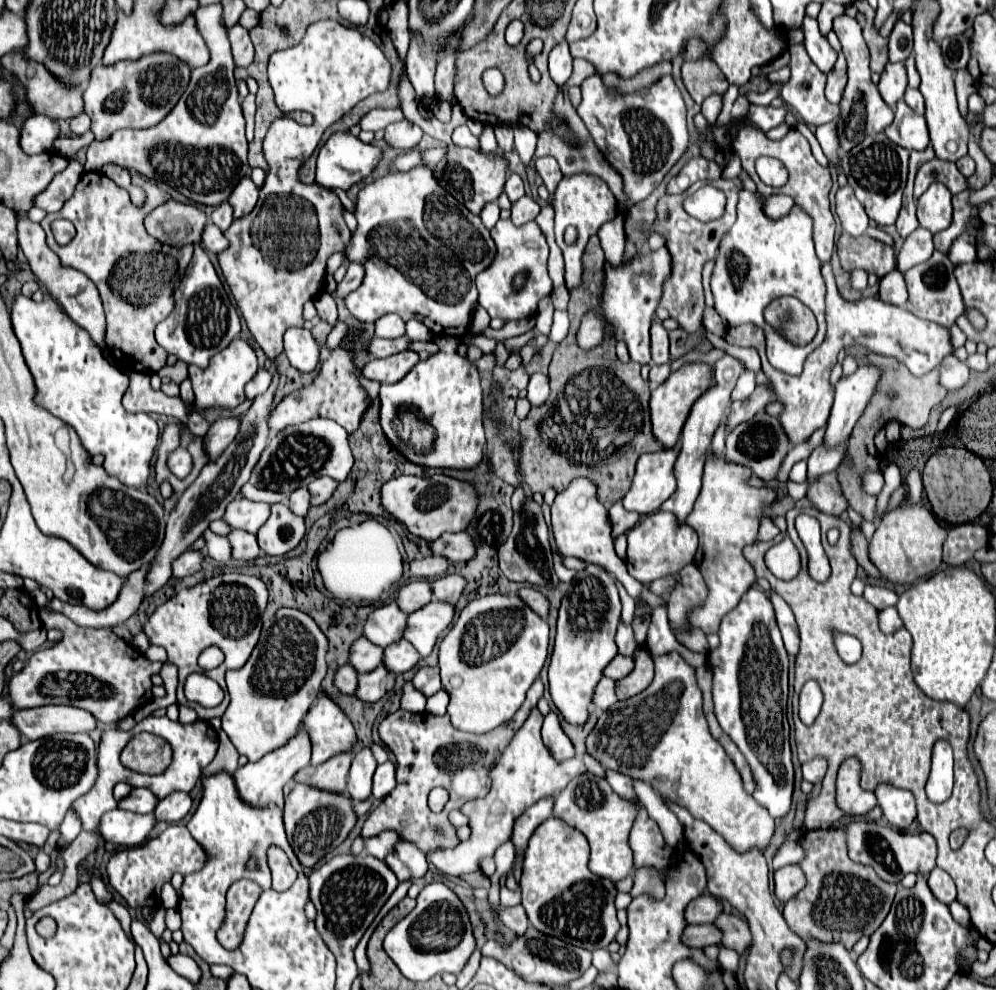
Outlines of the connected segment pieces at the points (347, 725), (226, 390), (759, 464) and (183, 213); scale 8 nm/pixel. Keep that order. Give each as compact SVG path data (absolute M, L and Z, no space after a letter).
M322 693L310 707L302 721L302 727L306 729L312 743L310 765L320 765L336 753L354 749L354 727L348 715L328 693Z
M238 337L224 351L220 351L216 357L212 357L210 365L206 369L190 365L188 371L190 371L192 389L194 389L194 405L192 405L194 411L190 411L188 427L190 427L190 431L194 435L202 435L204 437L208 433L208 429L210 429L210 421L202 413L208 411L208 409L226 409L226 411L232 411L240 403L244 403L246 401L244 387L256 375L256 371L258 371L258 359L256 359L254 349L244 339Z
M766 411L758 413L756 417L752 417L746 423L740 423L726 437L726 459L728 461L738 461L740 465L750 467L764 481L772 481L772 479L778 477L782 461L784 461L784 457L788 455L790 449L792 449L792 445L790 445L790 439L784 431L780 419L768 415Z
M170 199L146 217L148 235L168 245L200 243L208 217L193 203L182 203Z

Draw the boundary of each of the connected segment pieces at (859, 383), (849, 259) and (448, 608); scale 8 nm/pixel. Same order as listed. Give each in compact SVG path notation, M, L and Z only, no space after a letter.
M864 363L856 369L856 373L842 377L834 385L836 399L826 425L826 435L824 435L826 445L838 445L840 441L848 439L852 427L862 417L866 405L876 393L880 377L882 377L880 367Z
M842 233L836 247L838 247L840 265L846 271L866 269L868 273L876 273L878 277L884 277L896 267L892 247L868 235L850 237L848 233Z
M430 601L430 605L410 613L404 639L408 639L422 657L428 657L442 631L454 621L454 605L446 601Z

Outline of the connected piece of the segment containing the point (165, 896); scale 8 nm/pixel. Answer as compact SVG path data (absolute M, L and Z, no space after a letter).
M166 883L166 885L162 887L160 899L162 899L162 905L164 905L166 909L168 909L168 907L174 907L174 909L176 909L176 905L178 905L178 893L176 893L176 889L174 889L170 883Z

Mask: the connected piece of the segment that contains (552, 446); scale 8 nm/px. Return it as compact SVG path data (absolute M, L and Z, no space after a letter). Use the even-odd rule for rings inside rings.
M594 235L582 255L582 283L570 289L570 331L556 347L550 363L550 401L546 401L542 409L532 407L530 415L520 423L520 473L532 491L540 493L548 487L562 491L570 479L584 475L598 485L598 499L602 503L616 503L628 493L640 455L664 451L664 447L652 433L650 385L640 375L642 365L618 361L614 339L604 341L592 351L576 347L574 333L580 325L580 317L596 309L600 301L602 267L604 251Z

